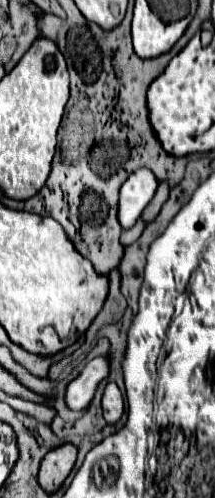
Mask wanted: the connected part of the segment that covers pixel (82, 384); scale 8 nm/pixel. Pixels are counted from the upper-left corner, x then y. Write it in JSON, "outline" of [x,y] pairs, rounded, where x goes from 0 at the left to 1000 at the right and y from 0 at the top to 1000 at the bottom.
{"outline":[[[451,717],[395,733],[377,753],[358,753],[302,781],[302,809],[330,825],[386,825],[442,793],[470,761],[507,753],[498,717]]]}

